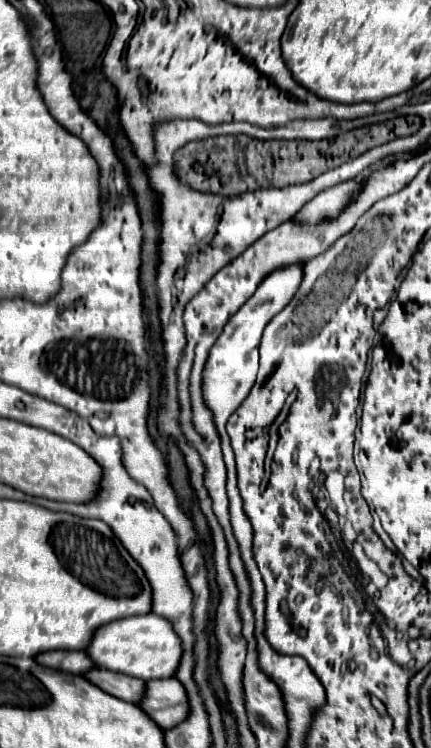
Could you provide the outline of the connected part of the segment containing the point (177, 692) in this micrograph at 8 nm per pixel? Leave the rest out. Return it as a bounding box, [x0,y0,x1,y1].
[140,677,190,729]

